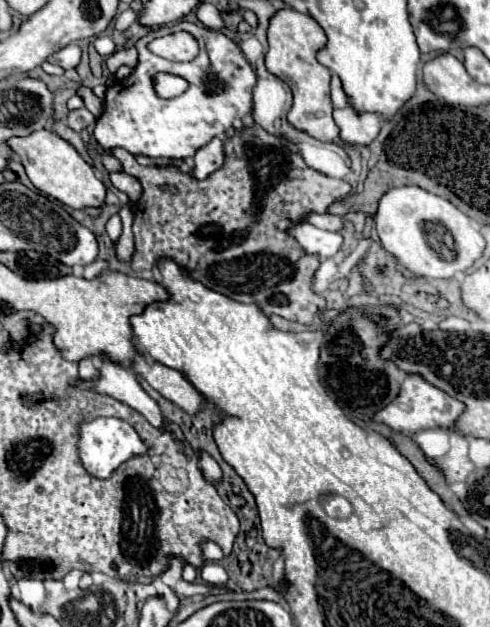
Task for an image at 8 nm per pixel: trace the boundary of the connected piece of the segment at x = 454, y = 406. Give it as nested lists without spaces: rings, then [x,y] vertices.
[[[407,375],[397,399],[391,405],[387,405],[385,409],[381,409],[379,413],[375,413],[373,419],[395,431],[417,433],[419,429],[447,429],[449,425],[455,423],[455,419],[463,413],[463,409],[465,409],[465,405],[461,401],[457,401],[457,399],[449,397],[447,393],[443,393],[441,389],[429,385],[423,377]]]

